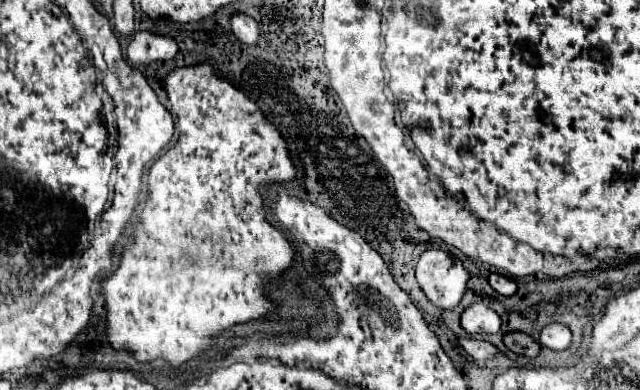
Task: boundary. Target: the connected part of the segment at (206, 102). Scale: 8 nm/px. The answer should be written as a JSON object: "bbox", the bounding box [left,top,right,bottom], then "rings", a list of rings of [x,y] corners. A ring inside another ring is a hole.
{"bbox":[102,64,296,366],"rings":[[[196,64],[196,66],[186,66],[186,68],[174,68],[168,78],[166,78],[166,90],[168,90],[168,98],[172,104],[172,112],[176,114],[176,128],[178,128],[178,142],[174,148],[170,148],[166,154],[162,154],[150,168],[150,176],[148,176],[148,188],[150,194],[144,202],[144,210],[142,210],[142,222],[136,228],[136,242],[124,252],[120,268],[104,280],[102,290],[106,296],[106,308],[108,308],[108,340],[112,344],[112,348],[116,350],[132,350],[136,354],[136,358],[140,362],[146,360],[154,360],[154,358],[164,358],[168,360],[172,366],[180,366],[182,362],[194,358],[196,354],[200,354],[202,350],[206,350],[208,346],[212,346],[212,336],[216,336],[218,332],[222,332],[224,328],[230,328],[238,322],[248,322],[252,318],[260,318],[266,312],[272,312],[276,308],[276,304],[272,304],[264,294],[262,294],[262,276],[270,276],[276,278],[278,272],[286,270],[292,262],[292,248],[289,241],[277,229],[272,228],[266,220],[264,220],[264,212],[262,212],[262,198],[260,198],[260,184],[272,184],[272,182],[286,182],[292,180],[296,176],[296,170],[290,162],[286,144],[280,136],[280,132],[262,116],[260,108],[246,98],[240,90],[236,90],[234,86],[230,86],[228,82],[220,80],[210,64]]]}

